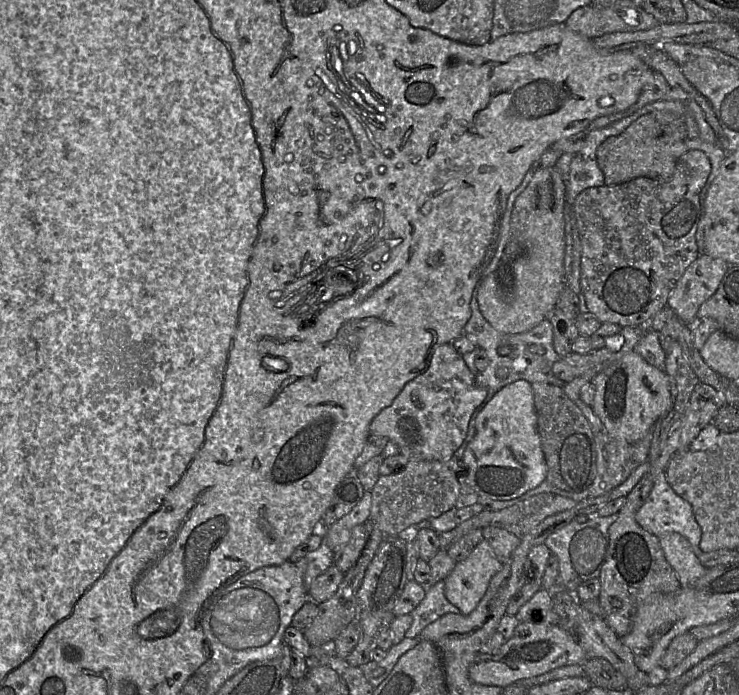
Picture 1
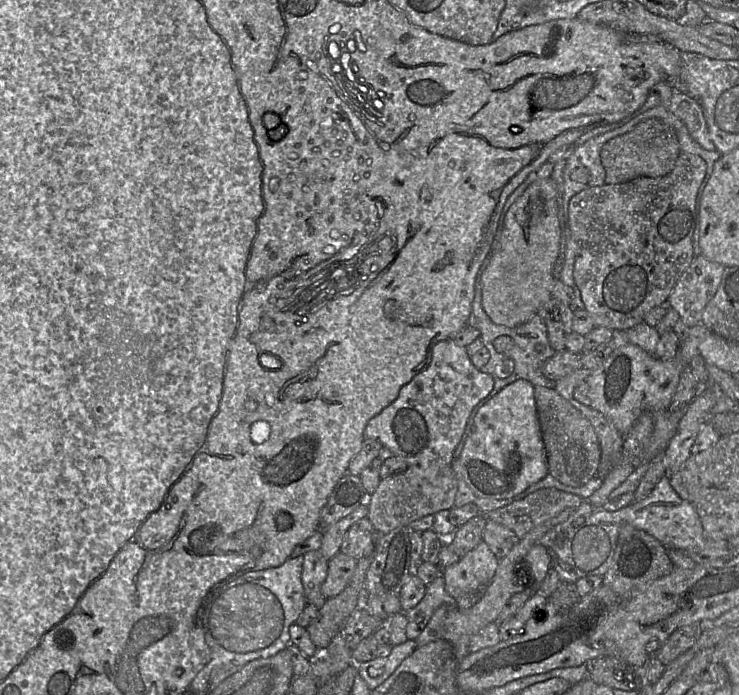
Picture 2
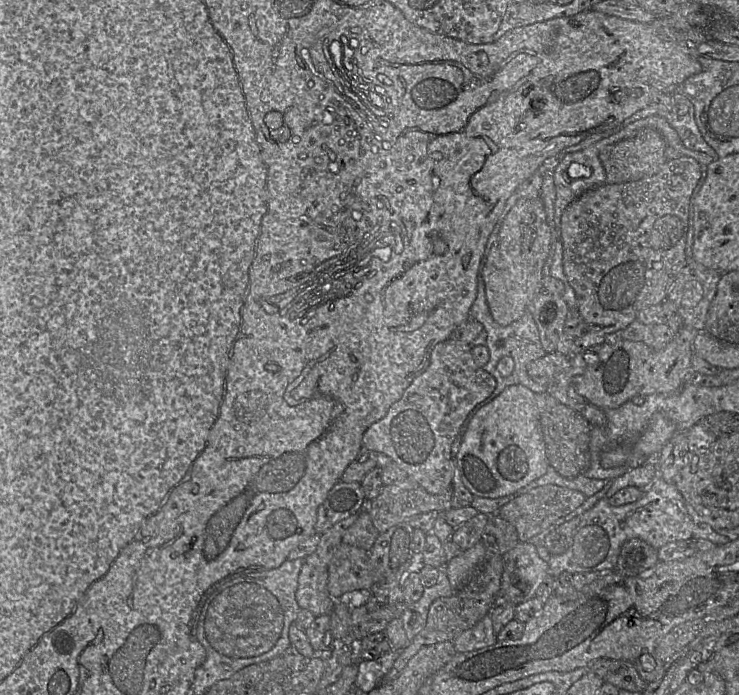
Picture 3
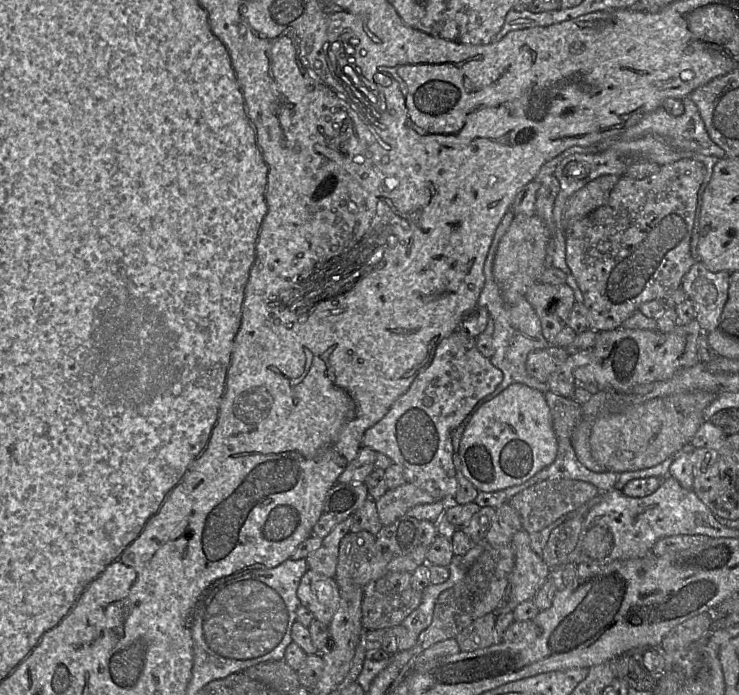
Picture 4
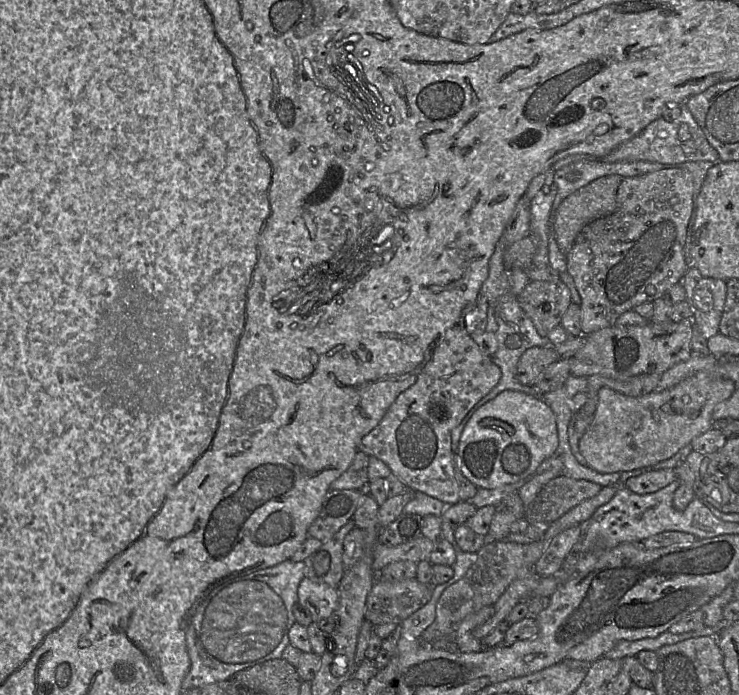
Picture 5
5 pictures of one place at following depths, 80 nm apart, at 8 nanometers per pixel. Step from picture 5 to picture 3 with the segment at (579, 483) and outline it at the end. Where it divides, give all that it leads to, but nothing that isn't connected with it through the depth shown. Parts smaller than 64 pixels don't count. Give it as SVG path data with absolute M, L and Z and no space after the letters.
M547 484L538 486L526 494L516 497L501 507L496 514L516 528L520 541L528 542L558 519L582 505L586 498L580 491L555 484Z

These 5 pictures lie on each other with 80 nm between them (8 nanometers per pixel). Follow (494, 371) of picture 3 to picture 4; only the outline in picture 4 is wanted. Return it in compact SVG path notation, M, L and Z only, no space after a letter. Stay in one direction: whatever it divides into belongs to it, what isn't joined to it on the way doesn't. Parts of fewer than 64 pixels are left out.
M510 208L503 216L500 224L495 231L492 244L489 248L488 255L484 263L485 284L478 298L478 305L487 309L491 319L493 319L494 322L494 332L491 337L495 353L490 358L490 361L493 366L495 366L502 372L503 380L491 394L481 399L473 407L471 412L452 433L452 447L453 452L455 453L459 453L459 444L461 441L460 438L462 437L463 431L465 430L465 427L467 426L473 413L477 411L479 406L484 405L486 402L498 396L508 386L514 383L521 383L528 385L529 387L538 389L543 393L549 390L549 386L546 382L538 381L537 379L528 375L526 371L526 359L528 354L533 350L545 349L549 346L548 341L543 337L540 320L536 315L534 309L531 307L531 305L527 302L525 298L521 298L514 305L508 305L504 301L499 287L493 277L492 267L497 247L501 238L507 231L513 217L514 214L512 212L512 209Z

